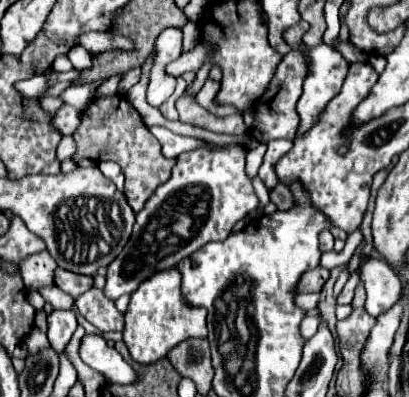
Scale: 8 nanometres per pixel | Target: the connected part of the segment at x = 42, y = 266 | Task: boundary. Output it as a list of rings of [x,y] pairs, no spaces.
[[[47,251],[33,253],[21,261],[21,277],[25,281],[25,287],[29,291],[37,291],[43,285],[53,285],[53,271],[57,269],[57,263],[53,257],[49,257]]]

